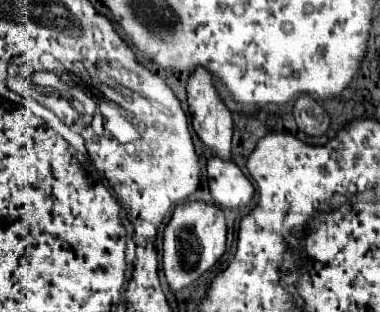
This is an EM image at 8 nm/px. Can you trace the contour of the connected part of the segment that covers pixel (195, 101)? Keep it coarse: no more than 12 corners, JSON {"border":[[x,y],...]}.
{"border":[[209,71],[187,85],[191,123],[205,147],[231,159],[231,111]]}

